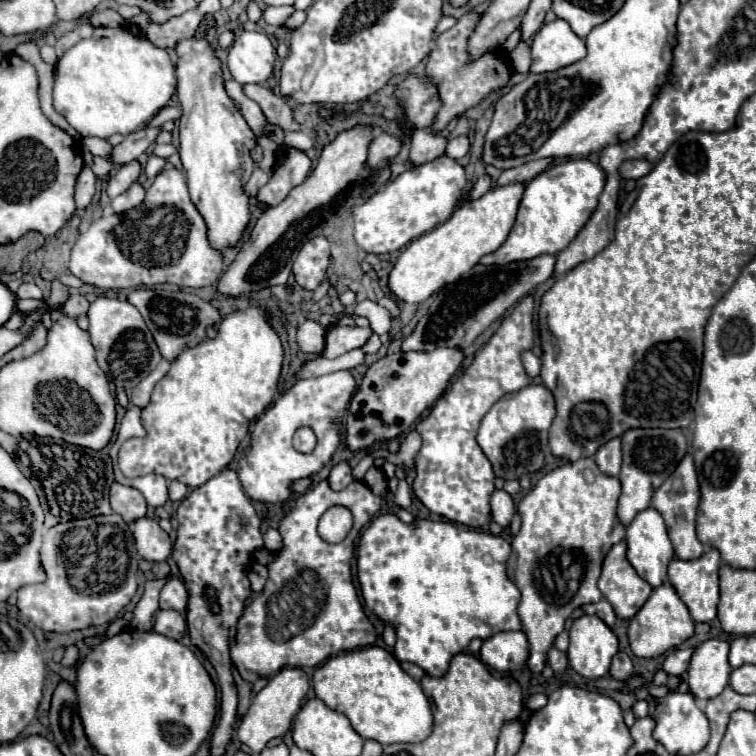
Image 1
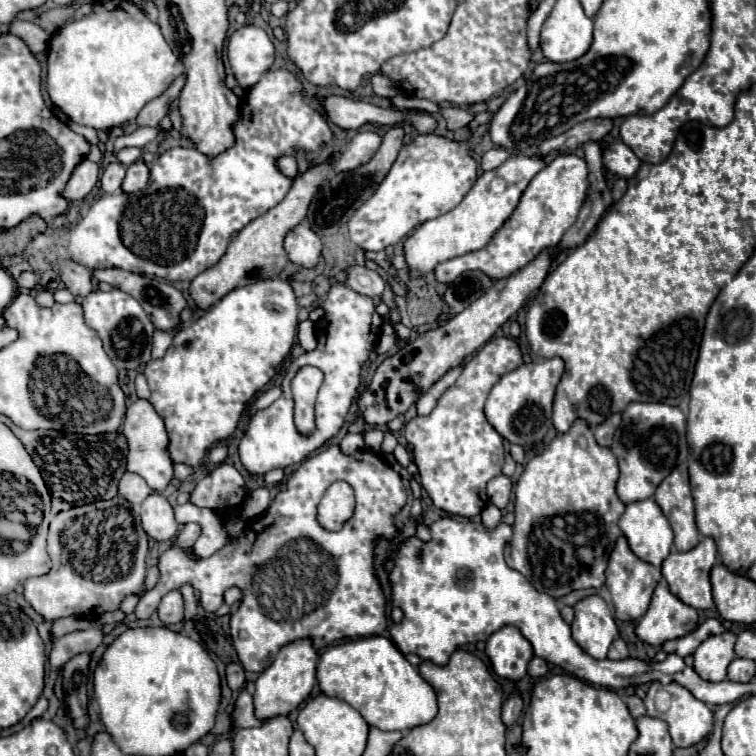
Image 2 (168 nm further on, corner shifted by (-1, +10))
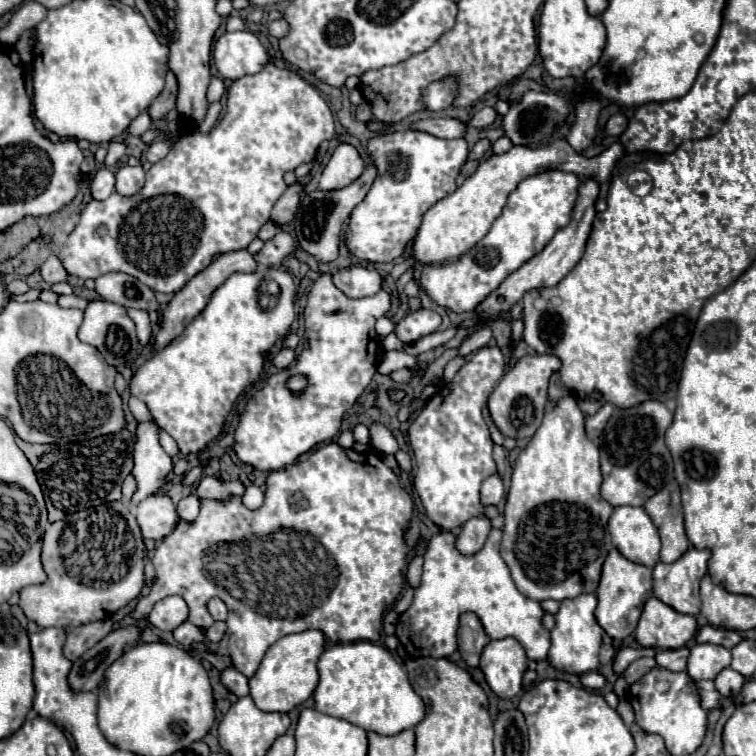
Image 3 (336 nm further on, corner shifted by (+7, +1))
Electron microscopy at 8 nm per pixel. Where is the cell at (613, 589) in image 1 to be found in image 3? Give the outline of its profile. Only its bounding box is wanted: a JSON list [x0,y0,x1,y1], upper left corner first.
[596,548,652,640]

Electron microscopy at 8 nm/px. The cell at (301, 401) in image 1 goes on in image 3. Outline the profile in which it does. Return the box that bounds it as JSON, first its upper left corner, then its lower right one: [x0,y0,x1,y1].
[234,274,390,470]

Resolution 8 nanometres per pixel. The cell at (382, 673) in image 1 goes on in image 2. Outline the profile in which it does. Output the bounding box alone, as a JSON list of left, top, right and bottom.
[318,635,436,731]

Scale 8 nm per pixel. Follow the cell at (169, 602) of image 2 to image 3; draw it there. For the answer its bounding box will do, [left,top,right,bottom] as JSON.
[148,596,188,632]

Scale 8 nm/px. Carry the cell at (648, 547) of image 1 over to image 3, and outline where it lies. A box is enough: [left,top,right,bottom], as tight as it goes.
[608,508,660,568]

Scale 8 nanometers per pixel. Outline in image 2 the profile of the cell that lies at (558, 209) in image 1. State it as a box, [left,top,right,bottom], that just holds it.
[434,153,590,283]

